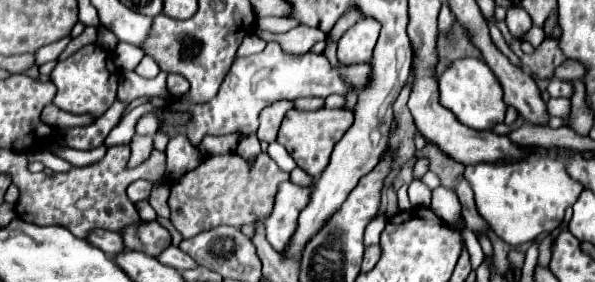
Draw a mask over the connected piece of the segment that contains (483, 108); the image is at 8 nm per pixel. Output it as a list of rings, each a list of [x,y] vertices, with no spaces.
[[[458,58],[454,60],[442,76],[438,76],[440,102],[468,128],[490,130],[494,124],[504,122],[506,104],[502,100],[502,86],[494,72],[480,58]]]

